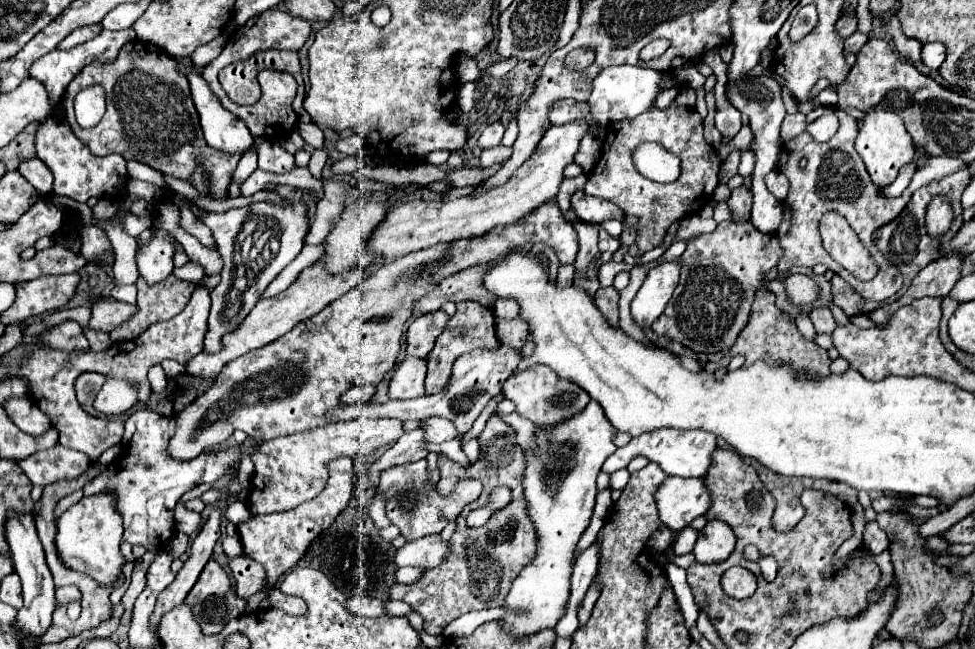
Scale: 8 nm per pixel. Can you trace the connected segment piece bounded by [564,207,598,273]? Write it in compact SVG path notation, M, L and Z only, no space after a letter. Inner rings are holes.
M570 207L564 215L576 229L578 233L578 255L576 255L576 273L584 273L590 259L598 255L598 227L596 225L590 225L590 223L584 223L576 213L574 209Z

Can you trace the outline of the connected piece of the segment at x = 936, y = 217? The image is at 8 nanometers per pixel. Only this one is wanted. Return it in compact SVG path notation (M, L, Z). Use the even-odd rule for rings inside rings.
M932 203L932 209L928 209L928 231L930 229L944 229L948 231L952 223L952 207L950 203Z

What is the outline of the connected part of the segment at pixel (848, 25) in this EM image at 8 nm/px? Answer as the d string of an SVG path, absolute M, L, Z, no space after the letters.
M850 11L850 13L844 13L842 15L842 19L838 21L838 25L836 25L836 29L838 29L838 35L840 37L850 37L854 31L856 31L856 27L858 27L858 17L856 17L856 11Z

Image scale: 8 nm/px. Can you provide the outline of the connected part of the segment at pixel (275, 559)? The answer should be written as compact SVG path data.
M338 457L338 459L330 461L328 473L330 473L328 485L314 499L310 499L290 511L250 517L248 521L244 521L236 527L244 553L266 569L268 587L274 587L276 579L300 561L300 557L306 553L306 545L310 545L310 541L314 541L314 537L318 537L318 533L322 533L322 529L326 529L326 525L330 525L334 521L334 517L338 517L338 513L342 513L342 509L348 507L352 493L354 493L354 479L356 479L352 459Z

